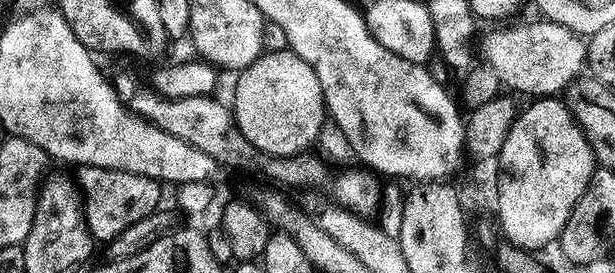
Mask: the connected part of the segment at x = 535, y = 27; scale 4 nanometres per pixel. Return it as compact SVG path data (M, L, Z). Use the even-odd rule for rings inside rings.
M545 18L537 19L531 24L518 24L515 28L502 26L499 32L488 33L482 52L486 55L485 67L491 68L505 87L507 84L512 91L530 96L526 98L550 98L583 75L588 44L564 26Z

